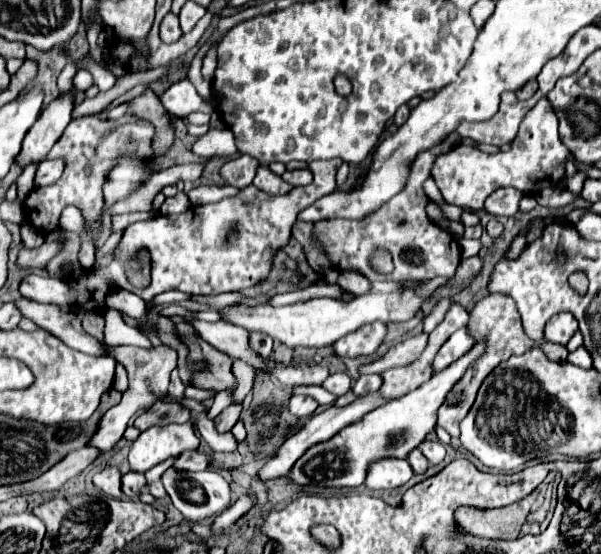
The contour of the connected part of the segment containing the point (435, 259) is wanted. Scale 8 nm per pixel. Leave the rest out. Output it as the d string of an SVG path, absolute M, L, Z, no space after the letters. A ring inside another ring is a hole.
M454 132L448 140L426 150L426 154L418 156L412 166L412 174L408 178L406 190L402 190L390 202L386 202L382 210L368 214L364 220L326 220L316 224L316 238L324 244L330 260L338 270L348 270L348 268L362 270L362 274L366 274L366 278L370 278L372 282L388 280L388 278L394 282L408 282L408 280L428 280L436 276L446 276L446 278L454 276L460 264L460 244L450 232L438 228L434 222L428 220L426 212L422 212L422 204L426 205L430 202L424 193L424 182L430 178L436 158L440 154L450 152L460 142L462 136ZM376 250L390 252L394 260L394 272L378 274L370 266L370 258Z

